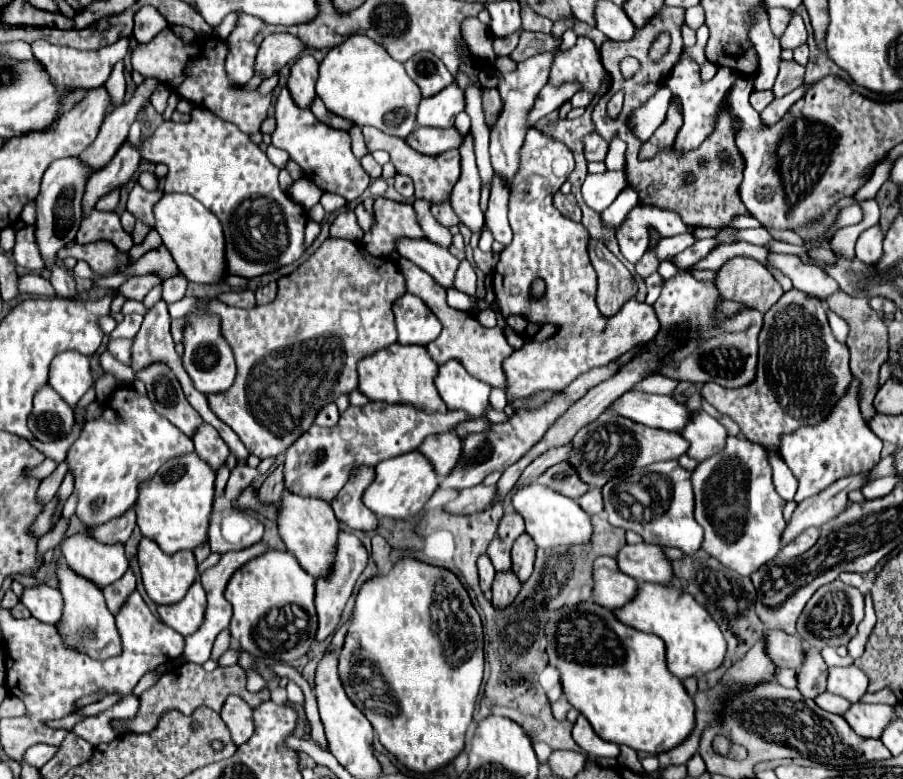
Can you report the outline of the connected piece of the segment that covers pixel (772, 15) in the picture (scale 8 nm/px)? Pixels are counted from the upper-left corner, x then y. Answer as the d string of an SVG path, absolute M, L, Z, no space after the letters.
M769 8L769 10L767 10L767 16L769 16L771 32L773 32L777 38L781 38L783 32L785 32L785 28L787 28L787 20L789 20L787 12L783 12L783 8Z

